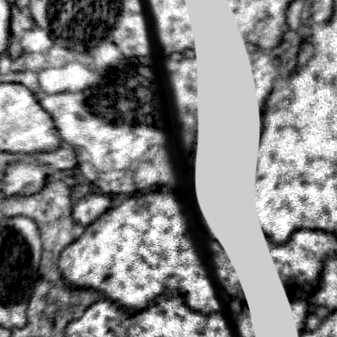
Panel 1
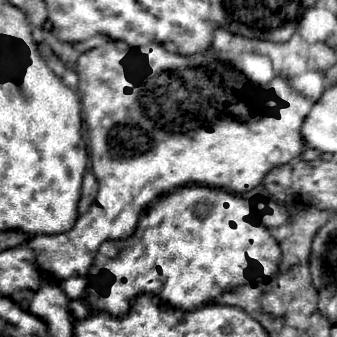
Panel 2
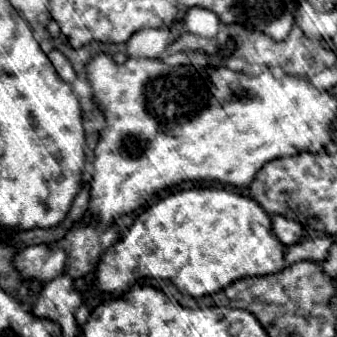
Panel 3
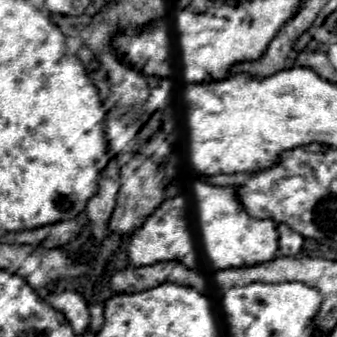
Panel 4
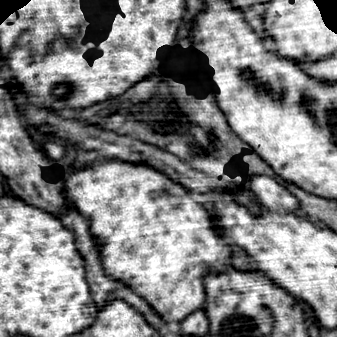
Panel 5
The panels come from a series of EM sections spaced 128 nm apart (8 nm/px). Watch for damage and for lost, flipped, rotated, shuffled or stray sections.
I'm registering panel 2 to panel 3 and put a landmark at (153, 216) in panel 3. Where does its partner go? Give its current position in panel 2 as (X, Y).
(152, 215)

